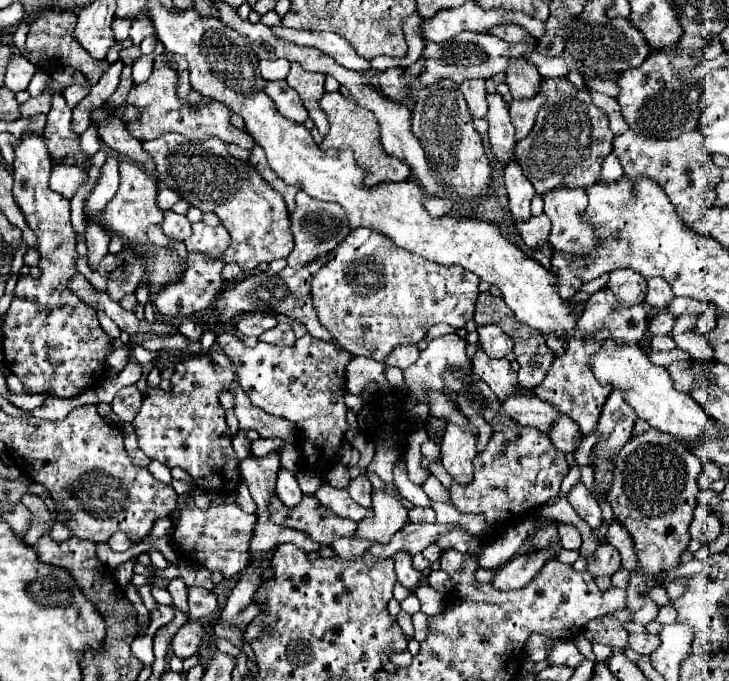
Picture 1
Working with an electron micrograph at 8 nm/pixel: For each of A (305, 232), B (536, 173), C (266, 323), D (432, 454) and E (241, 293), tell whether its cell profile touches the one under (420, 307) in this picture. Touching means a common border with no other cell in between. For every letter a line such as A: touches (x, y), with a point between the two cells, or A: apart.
A: touches (340, 243)
B: apart
C: apart
D: apart
E: touches (312, 299)

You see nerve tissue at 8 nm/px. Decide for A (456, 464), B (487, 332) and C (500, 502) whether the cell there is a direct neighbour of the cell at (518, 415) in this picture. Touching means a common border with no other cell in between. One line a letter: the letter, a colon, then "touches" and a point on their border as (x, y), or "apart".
A: apart
B: apart
C: touches (532, 427)

